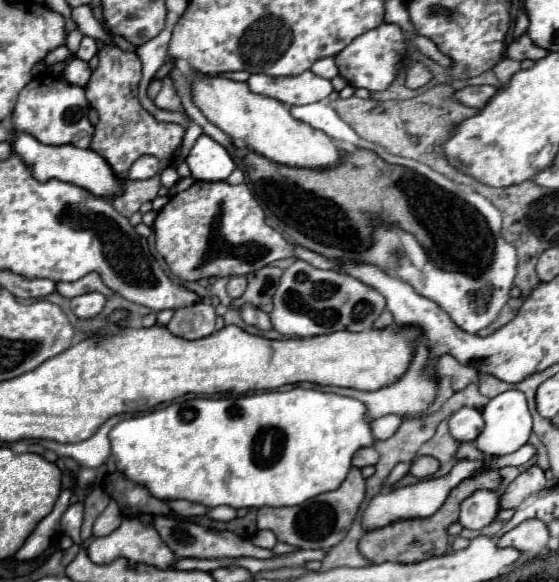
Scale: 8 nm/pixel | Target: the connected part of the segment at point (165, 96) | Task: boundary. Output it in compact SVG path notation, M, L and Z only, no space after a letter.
M164 77L164 79L162 79L162 83L164 83L162 91L160 91L160 93L158 93L158 97L154 99L156 107L158 107L158 109L180 111L180 109L182 109L182 105L180 105L180 97L178 97L178 93L176 93L172 87L168 87L168 85L174 85L172 77Z

